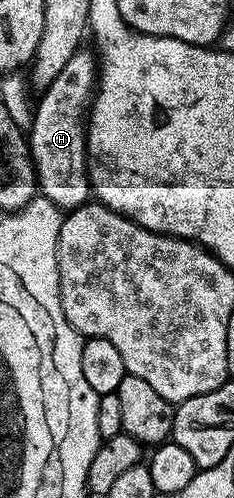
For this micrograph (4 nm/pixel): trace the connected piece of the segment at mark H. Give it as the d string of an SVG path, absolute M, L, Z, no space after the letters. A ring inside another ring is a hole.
M80 49L69 57L65 69L57 73L51 84L42 88L40 97L33 107L27 144L31 146L31 160L35 163L35 175L39 178L42 198L53 201L59 210L66 213L76 211L92 198L91 173L87 169L87 116L91 100L97 90L97 59L90 50Z

